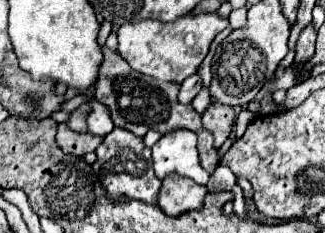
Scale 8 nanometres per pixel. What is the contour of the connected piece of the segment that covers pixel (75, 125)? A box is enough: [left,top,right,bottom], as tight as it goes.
[67,103,87,133]

